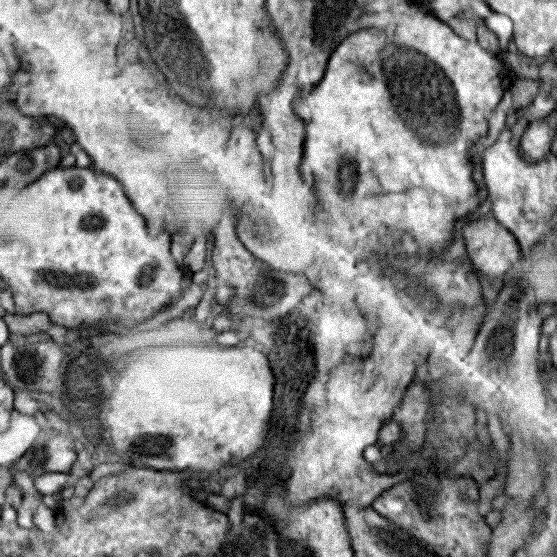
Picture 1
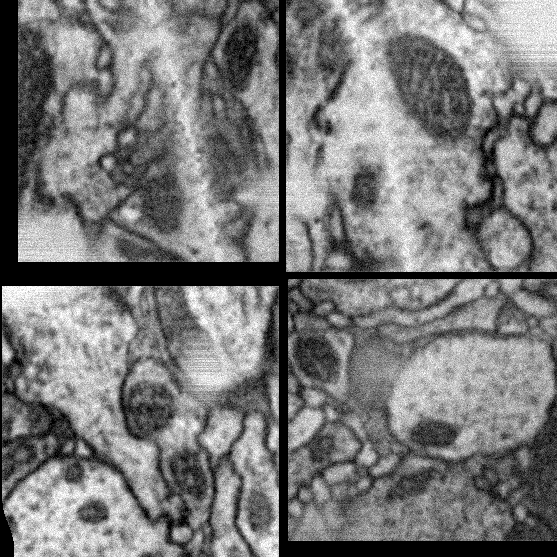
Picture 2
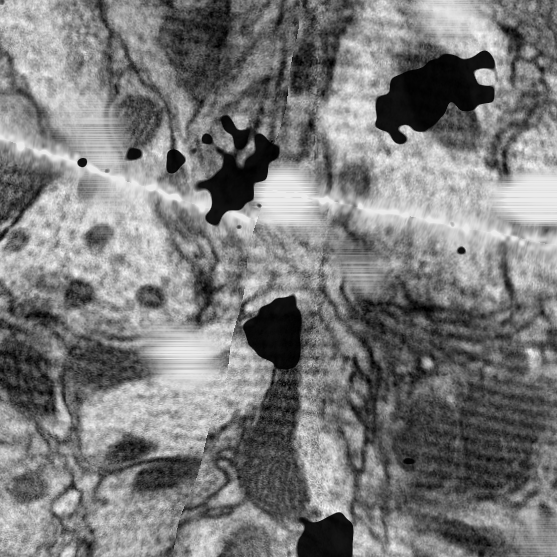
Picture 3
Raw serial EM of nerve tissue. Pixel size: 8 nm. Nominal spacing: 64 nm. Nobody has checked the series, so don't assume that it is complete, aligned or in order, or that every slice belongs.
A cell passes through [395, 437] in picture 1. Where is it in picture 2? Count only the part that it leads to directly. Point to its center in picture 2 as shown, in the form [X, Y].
[128, 138]

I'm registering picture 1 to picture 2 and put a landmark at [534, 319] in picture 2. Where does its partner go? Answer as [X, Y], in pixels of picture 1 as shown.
[249, 329]

